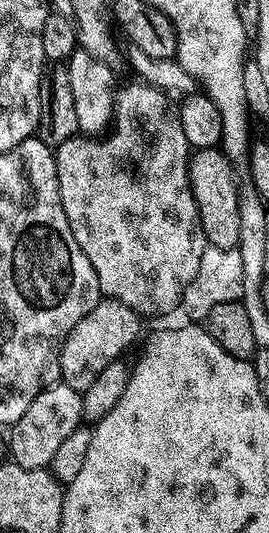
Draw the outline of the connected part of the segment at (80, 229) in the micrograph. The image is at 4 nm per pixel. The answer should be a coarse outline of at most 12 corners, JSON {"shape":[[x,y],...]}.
{"shape":[[170,95],[55,150],[102,295],[181,306],[207,245]]}

